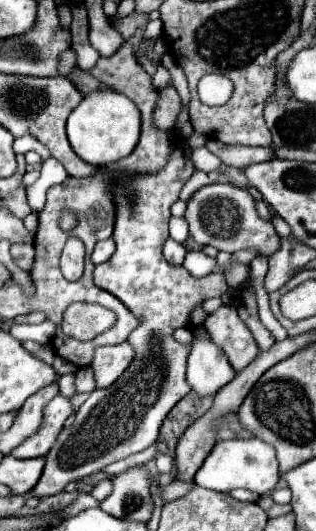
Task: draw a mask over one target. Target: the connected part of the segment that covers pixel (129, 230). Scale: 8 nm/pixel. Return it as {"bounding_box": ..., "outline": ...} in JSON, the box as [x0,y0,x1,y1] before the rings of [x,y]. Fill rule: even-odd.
{"bounding_box":[29,143,229,497],"outline":[[[179,143],[159,173],[125,175],[125,179],[113,183],[113,203],[117,211],[113,239],[117,249],[107,263],[95,267],[93,281],[97,287],[115,295],[139,319],[139,327],[129,335],[135,357],[113,385],[105,389],[97,387],[79,407],[75,423],[59,433],[45,455],[45,467],[37,485],[29,491],[33,497],[57,495],[67,483],[97,473],[109,463],[153,445],[169,409],[191,391],[185,379],[189,345],[177,343],[173,331],[187,327],[189,315],[197,305],[209,297],[221,297],[229,289],[221,273],[193,279],[185,267],[169,265],[161,253],[169,237],[169,209],[179,199],[179,191],[193,171],[191,147]]]}

